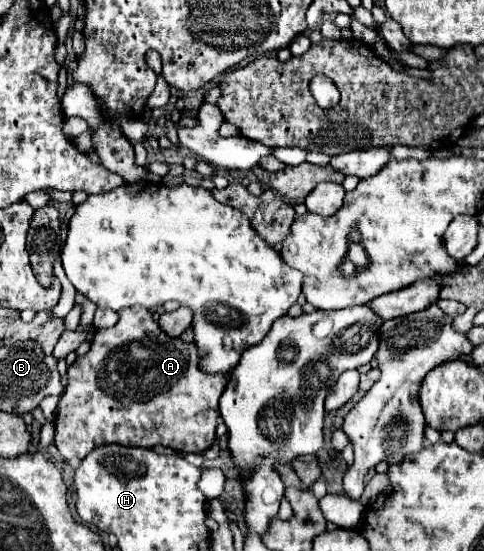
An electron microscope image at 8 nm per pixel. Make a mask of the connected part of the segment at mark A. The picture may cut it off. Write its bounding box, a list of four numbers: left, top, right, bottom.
[54,308,226,464]

